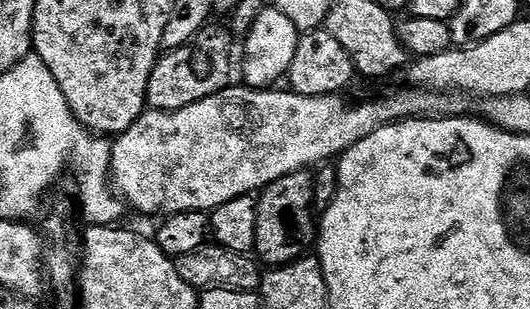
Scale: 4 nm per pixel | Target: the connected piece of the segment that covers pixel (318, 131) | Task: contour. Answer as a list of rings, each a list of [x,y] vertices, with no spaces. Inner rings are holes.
[[[405,86],[387,96],[362,100],[346,108],[341,95],[301,96],[289,90],[278,92],[241,87],[228,87],[175,112],[143,112],[127,132],[113,141],[110,179],[115,193],[129,207],[131,204],[146,216],[165,218],[188,210],[209,214],[224,206],[224,202],[232,202],[232,198],[261,193],[262,189],[276,182],[276,178],[284,178],[284,174],[310,170],[323,162],[333,161],[356,146],[356,142],[368,138],[368,134],[376,134],[376,130],[389,124],[399,124],[401,120],[470,116],[472,112],[471,97],[454,90],[438,92],[435,88]]]

